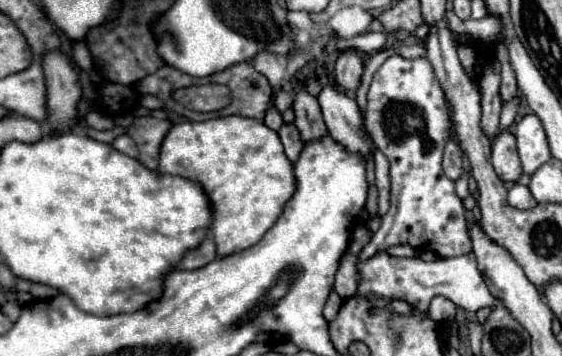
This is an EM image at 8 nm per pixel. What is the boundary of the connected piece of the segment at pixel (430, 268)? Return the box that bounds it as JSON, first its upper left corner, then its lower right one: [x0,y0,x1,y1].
[358,253,500,311]

